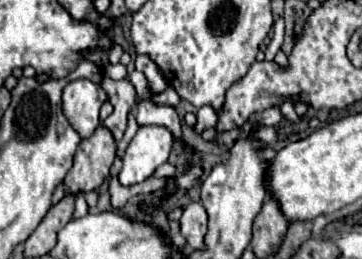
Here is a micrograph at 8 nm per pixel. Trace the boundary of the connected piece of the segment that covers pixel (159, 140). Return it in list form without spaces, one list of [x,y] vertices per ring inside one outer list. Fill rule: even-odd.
[[[142,126],[126,148],[124,164],[118,174],[122,186],[140,184],[150,178],[158,166],[162,166],[172,150],[172,136],[166,128]]]

